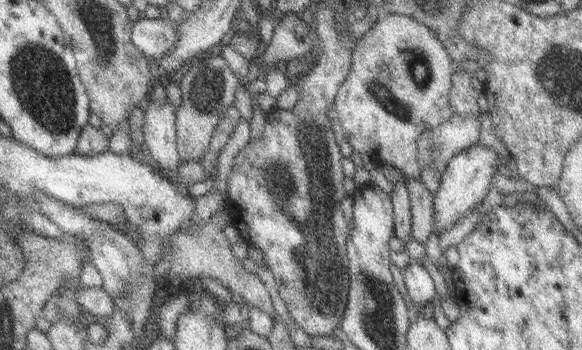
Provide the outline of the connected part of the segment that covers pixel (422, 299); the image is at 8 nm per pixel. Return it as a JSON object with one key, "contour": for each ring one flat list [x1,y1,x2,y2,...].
{"contour":[[411,260,408,267,402,270,406,293,414,304,415,310,424,307,437,295,435,284,430,278,430,273,422,264]]}

